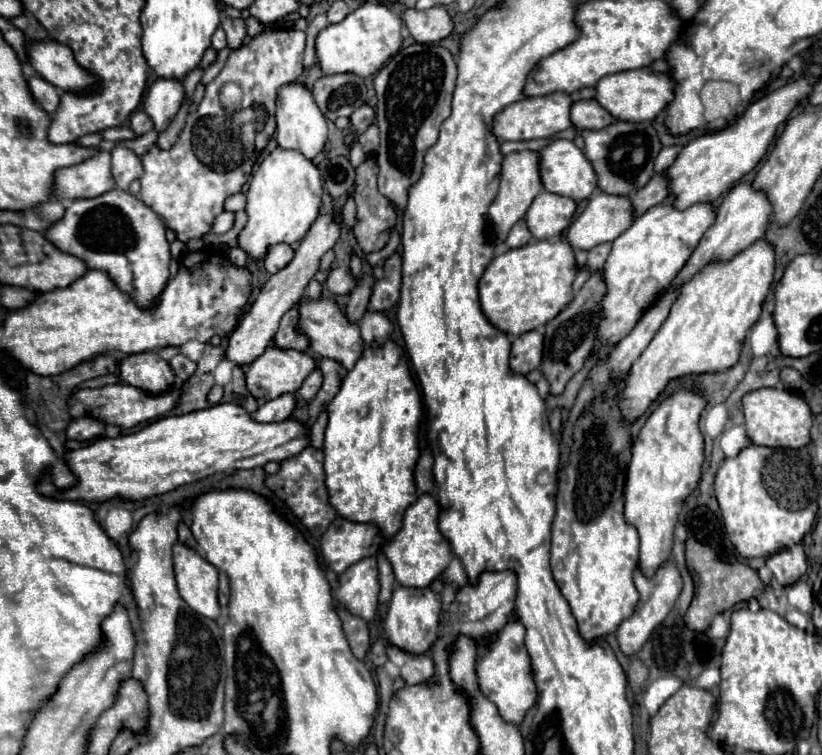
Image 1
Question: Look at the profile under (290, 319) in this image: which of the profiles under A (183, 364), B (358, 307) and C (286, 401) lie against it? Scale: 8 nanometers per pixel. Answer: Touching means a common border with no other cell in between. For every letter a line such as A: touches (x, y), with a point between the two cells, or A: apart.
A: apart
B: apart
C: apart

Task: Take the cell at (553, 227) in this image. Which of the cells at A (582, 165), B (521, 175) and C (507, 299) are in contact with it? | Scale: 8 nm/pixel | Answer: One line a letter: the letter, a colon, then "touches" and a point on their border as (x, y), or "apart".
A: touches (561, 195)
B: touches (531, 203)
C: touches (548, 238)

